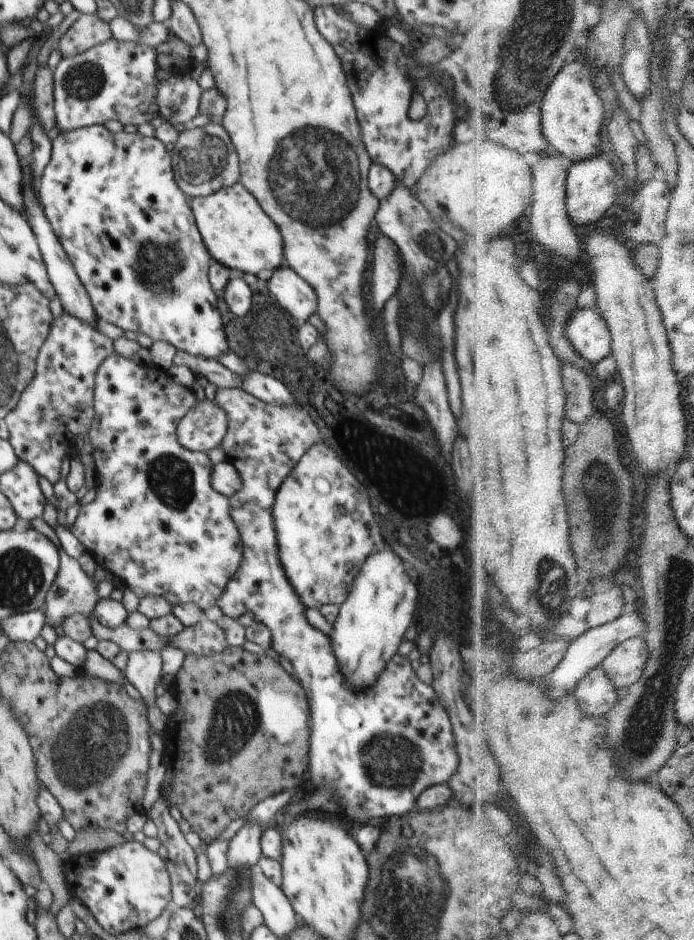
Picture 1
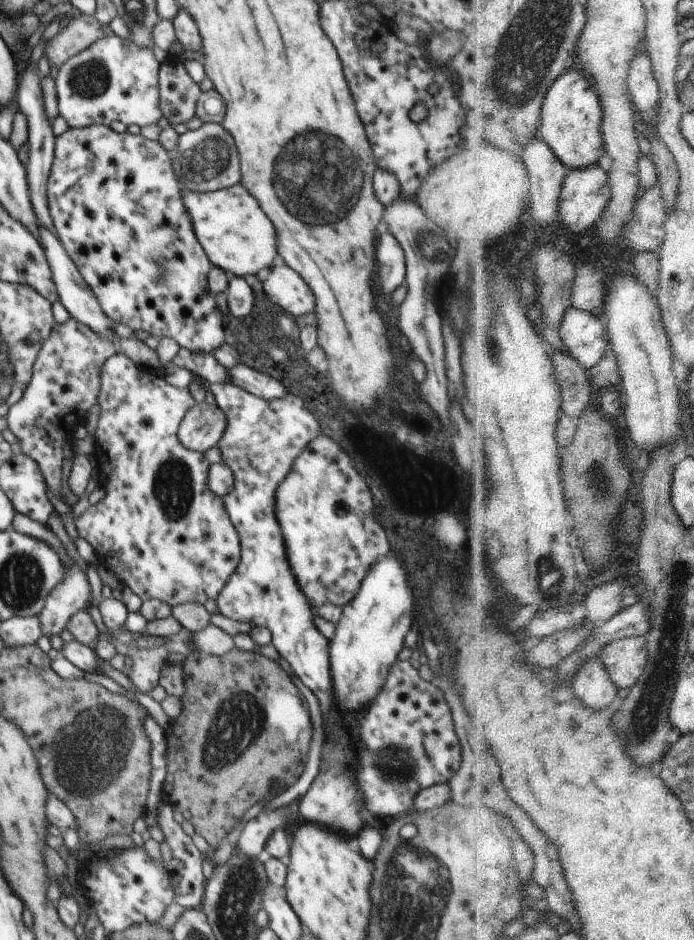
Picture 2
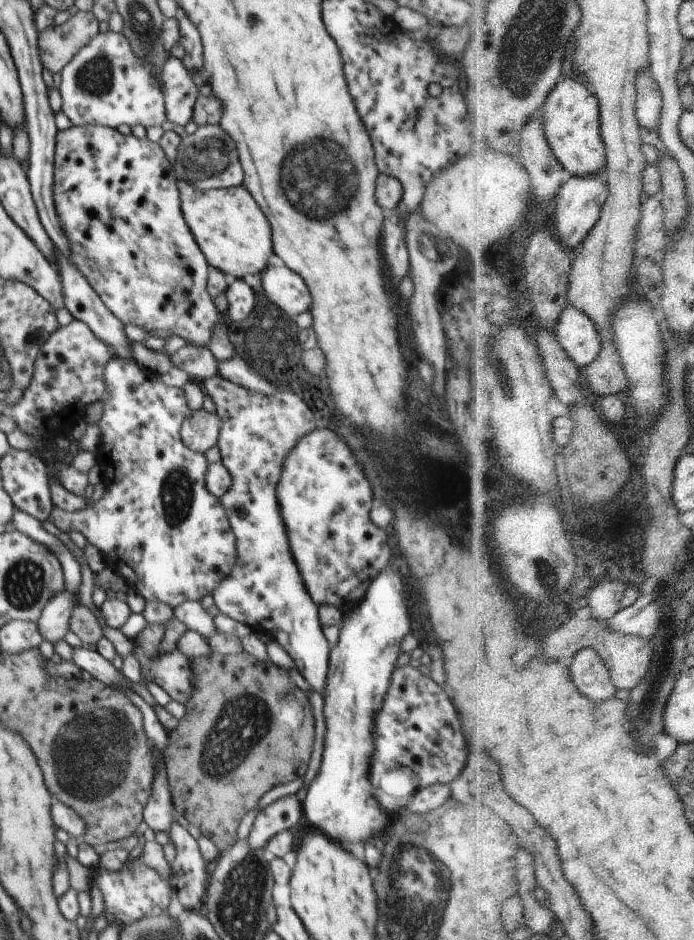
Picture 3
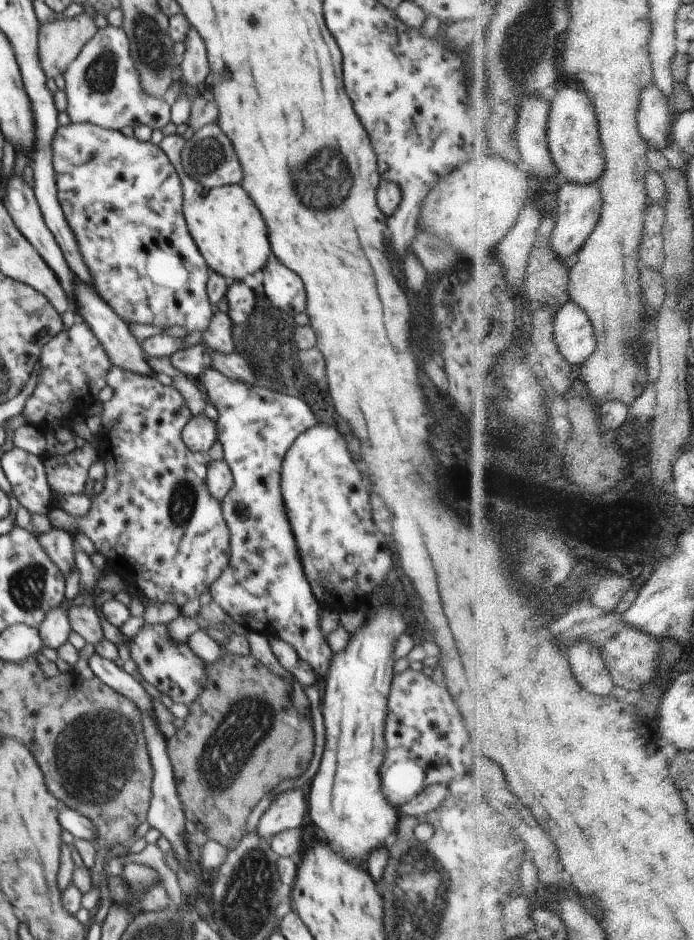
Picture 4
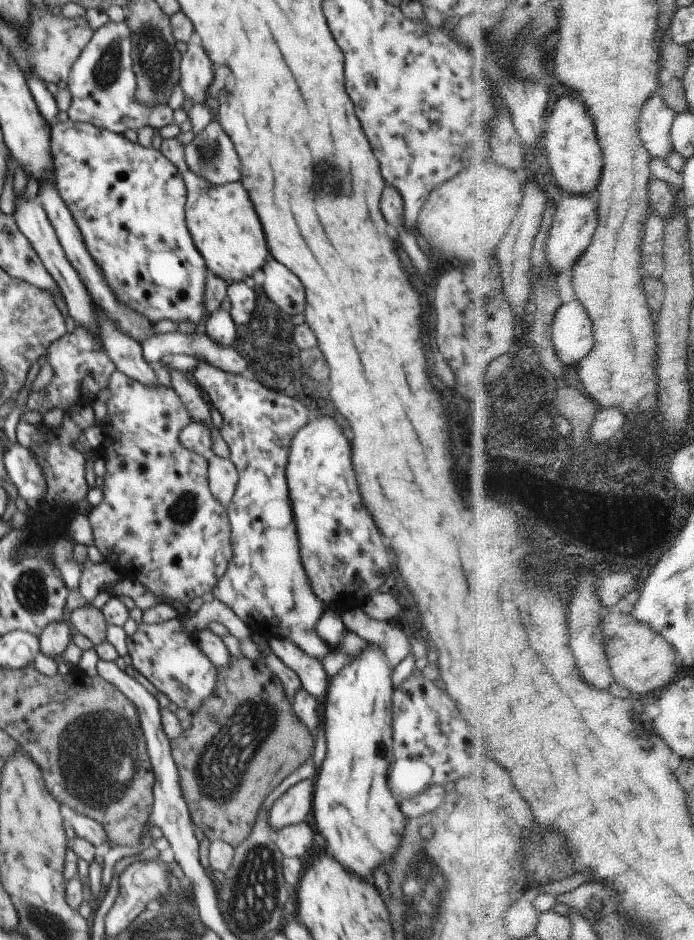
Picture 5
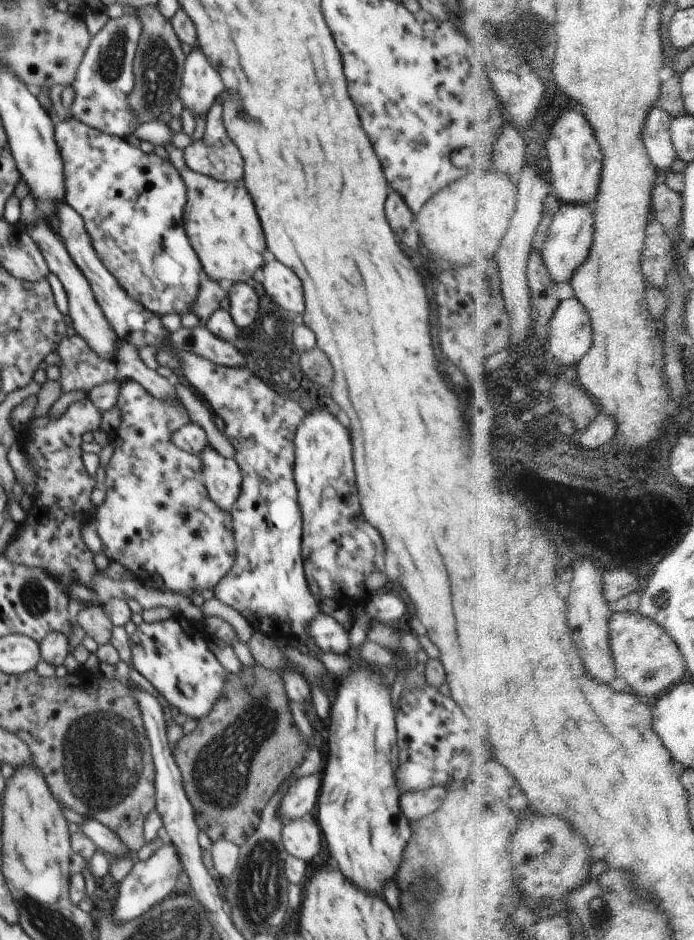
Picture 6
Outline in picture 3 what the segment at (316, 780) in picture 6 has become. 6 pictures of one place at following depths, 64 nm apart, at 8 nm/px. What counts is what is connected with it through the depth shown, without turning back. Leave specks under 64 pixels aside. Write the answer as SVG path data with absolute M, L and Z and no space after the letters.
M301 794L284 796L256 816L248 840L252 850L265 848L267 842L279 832L291 831L303 817Z

